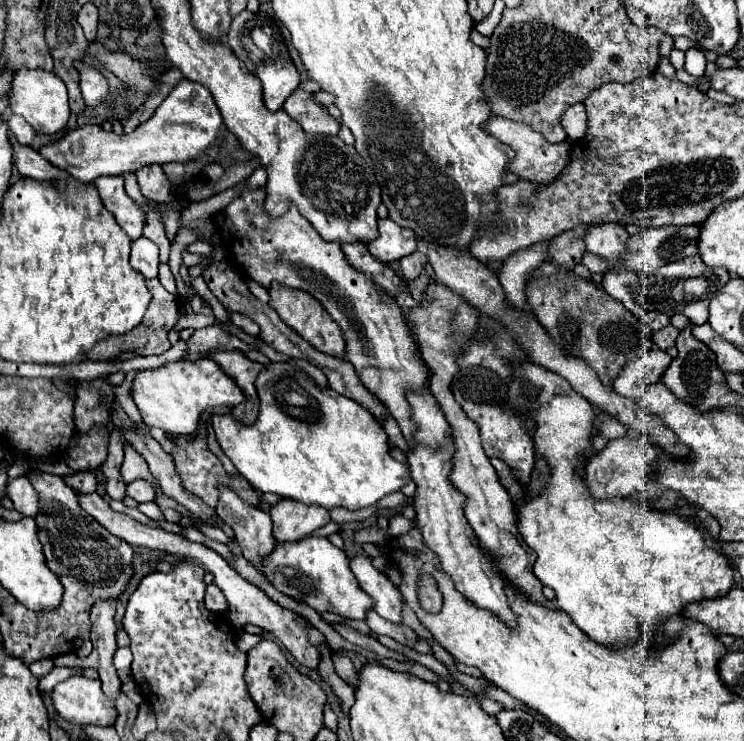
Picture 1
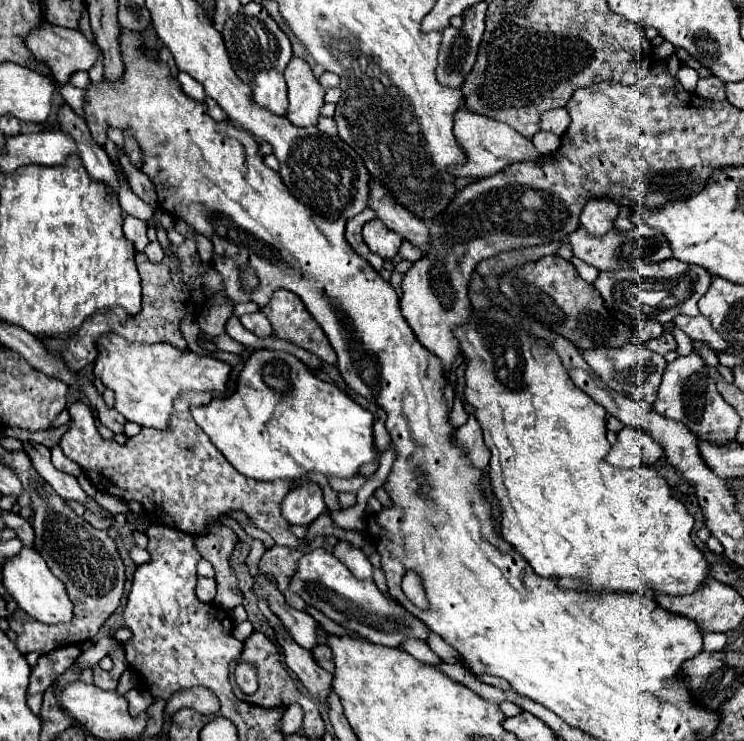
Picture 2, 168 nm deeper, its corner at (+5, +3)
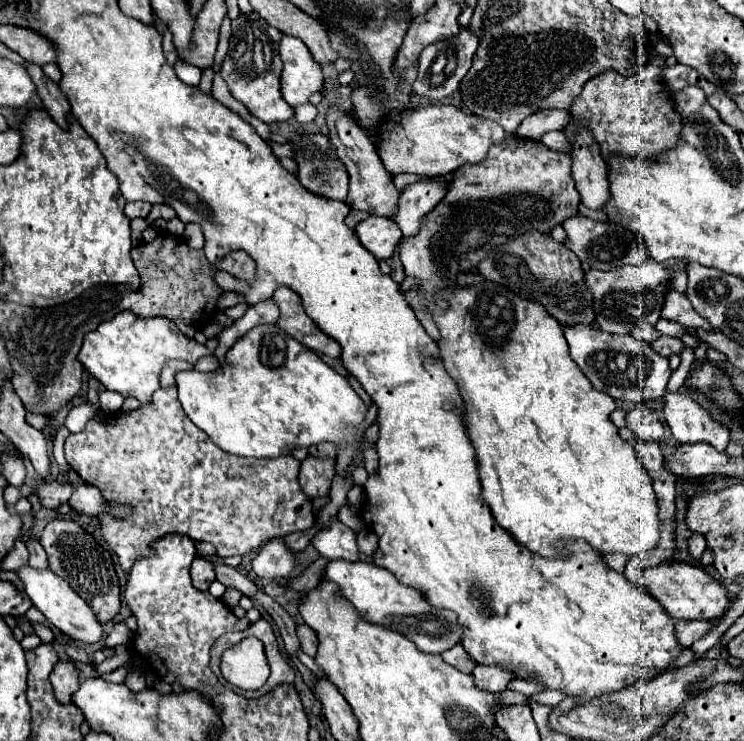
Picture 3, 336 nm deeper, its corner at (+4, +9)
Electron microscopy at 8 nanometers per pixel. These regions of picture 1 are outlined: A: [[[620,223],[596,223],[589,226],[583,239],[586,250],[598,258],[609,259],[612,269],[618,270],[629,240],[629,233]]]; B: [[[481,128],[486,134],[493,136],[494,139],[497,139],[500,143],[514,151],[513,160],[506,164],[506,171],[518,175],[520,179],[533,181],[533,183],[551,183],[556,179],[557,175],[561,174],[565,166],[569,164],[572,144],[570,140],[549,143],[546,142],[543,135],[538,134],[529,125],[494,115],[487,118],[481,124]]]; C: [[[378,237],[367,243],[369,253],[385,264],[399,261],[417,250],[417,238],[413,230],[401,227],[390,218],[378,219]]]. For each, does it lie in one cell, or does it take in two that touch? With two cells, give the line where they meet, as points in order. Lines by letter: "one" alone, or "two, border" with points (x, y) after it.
A: one
B: one
C: one

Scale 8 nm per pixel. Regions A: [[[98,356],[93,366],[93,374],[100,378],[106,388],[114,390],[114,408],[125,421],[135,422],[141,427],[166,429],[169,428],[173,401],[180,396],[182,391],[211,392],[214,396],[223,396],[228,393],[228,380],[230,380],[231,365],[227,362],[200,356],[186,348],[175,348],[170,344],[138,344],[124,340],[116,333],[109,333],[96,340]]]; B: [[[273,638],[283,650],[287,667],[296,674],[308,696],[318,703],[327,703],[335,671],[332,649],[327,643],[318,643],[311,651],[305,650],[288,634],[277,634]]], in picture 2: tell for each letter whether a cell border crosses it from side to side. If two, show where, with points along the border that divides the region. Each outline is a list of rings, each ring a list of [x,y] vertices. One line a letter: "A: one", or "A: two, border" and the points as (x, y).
A: one
B: two, border (311, 651), (315, 661), (332, 673)

